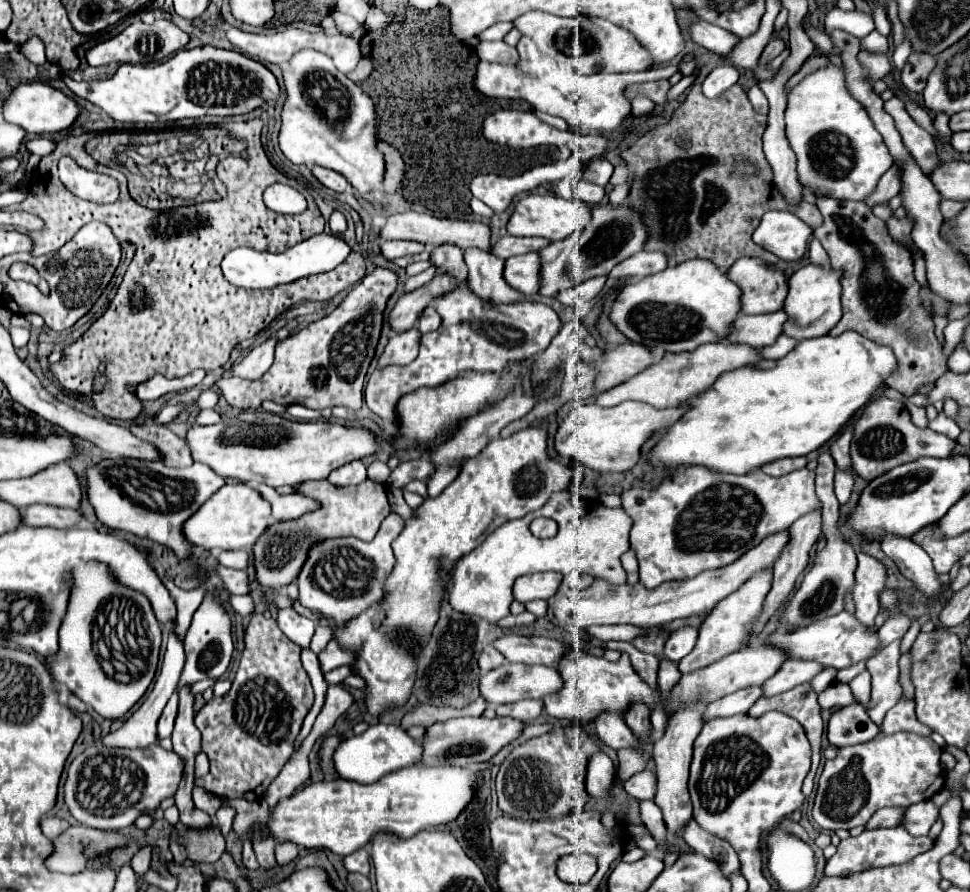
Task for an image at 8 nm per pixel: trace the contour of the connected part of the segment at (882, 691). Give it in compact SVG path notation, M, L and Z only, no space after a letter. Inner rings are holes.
M900 641L890 643L882 651L878 651L870 661L866 661L868 673L872 675L872 701L866 705L866 711L870 713L870 719L880 725L886 711L892 709L900 697L902 697L902 685L900 685Z

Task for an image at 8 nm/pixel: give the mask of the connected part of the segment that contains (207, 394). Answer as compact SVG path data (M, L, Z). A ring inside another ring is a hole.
M206 389L206 391L202 391L200 393L200 397L198 397L198 401L194 403L196 407L200 407L200 409L206 409L206 407L216 407L216 403L218 403L218 399L220 399L220 393L218 391L214 391L214 389Z

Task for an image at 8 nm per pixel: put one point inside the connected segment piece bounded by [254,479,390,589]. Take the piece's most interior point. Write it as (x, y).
(358, 510)

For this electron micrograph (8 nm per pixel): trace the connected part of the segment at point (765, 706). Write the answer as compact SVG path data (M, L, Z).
M806 683L806 685L794 687L794 689L786 691L786 693L780 693L778 697L762 697L748 711L748 715L760 717L760 715L776 709L776 711L782 711L782 713L794 717L804 727L804 731L808 735L808 741L812 745L812 769L806 775L804 787L802 787L806 797L812 793L812 781L814 781L814 775L816 775L822 752L821 744L824 725L817 697L818 695L812 691L812 687Z

